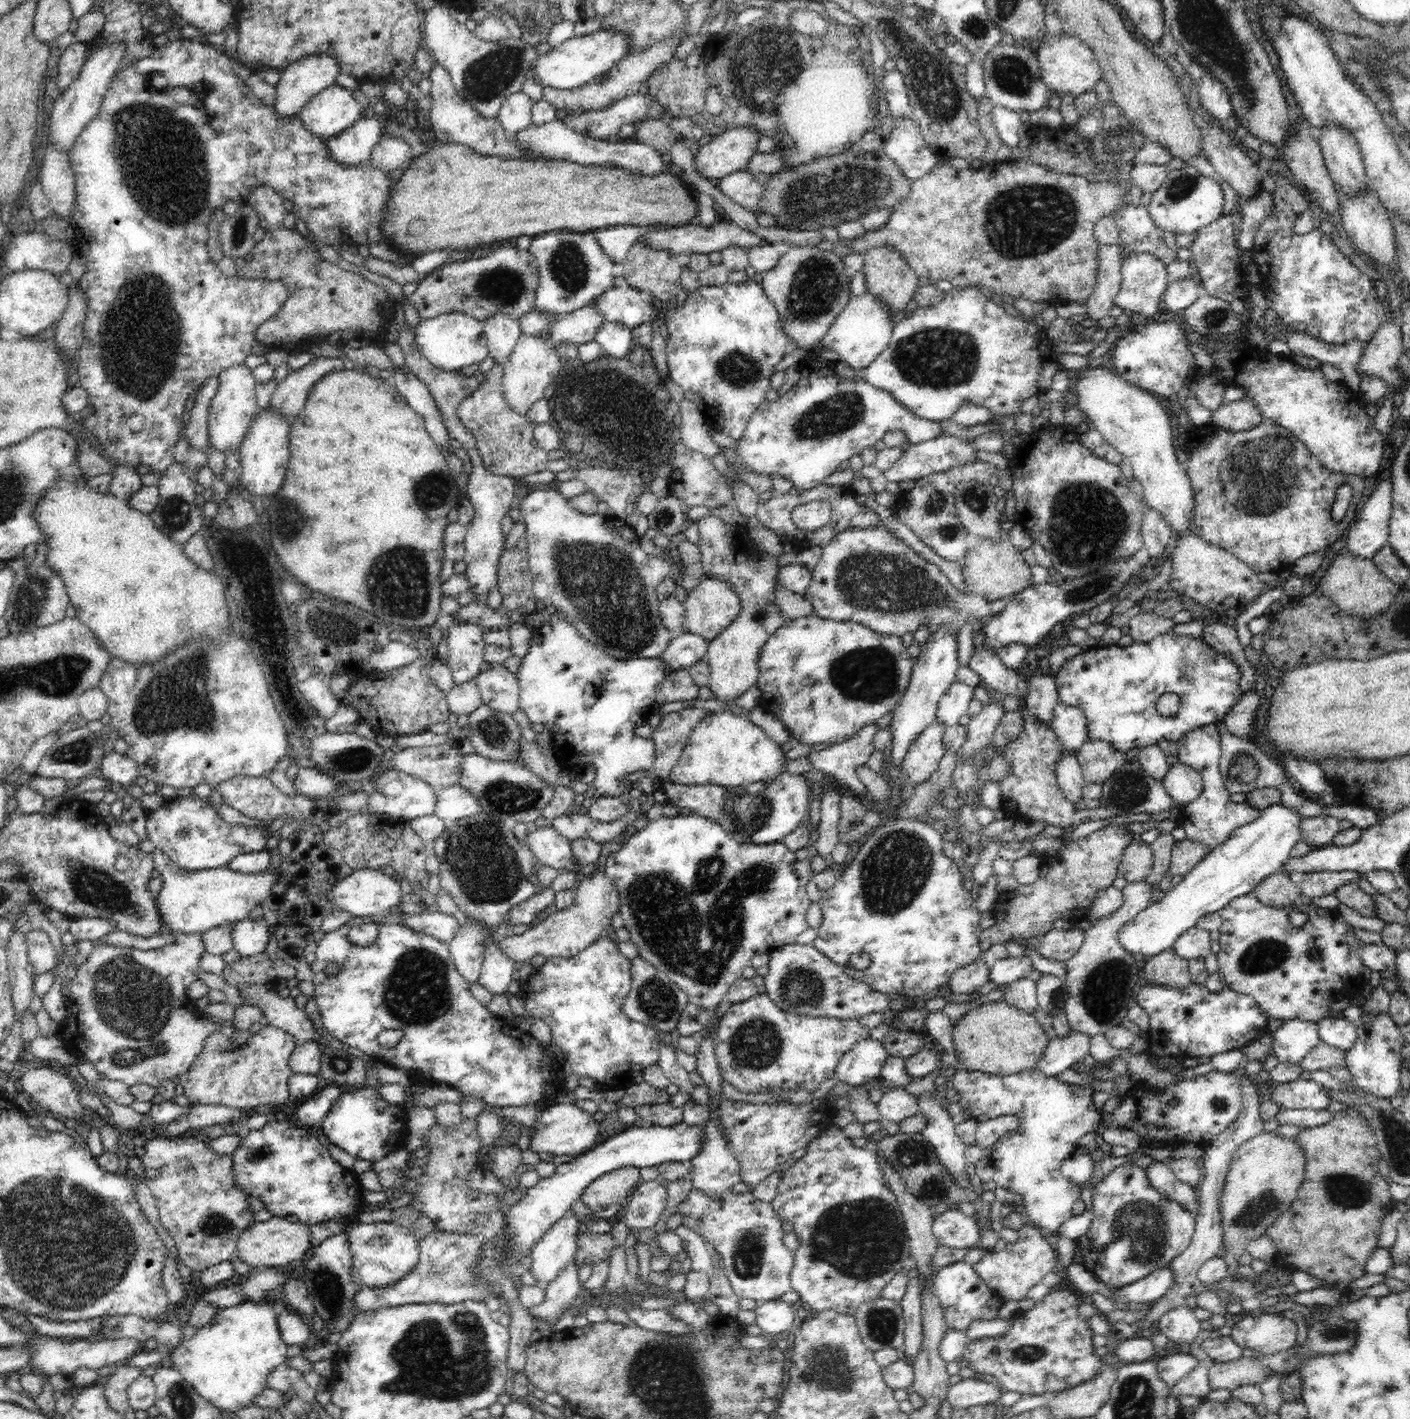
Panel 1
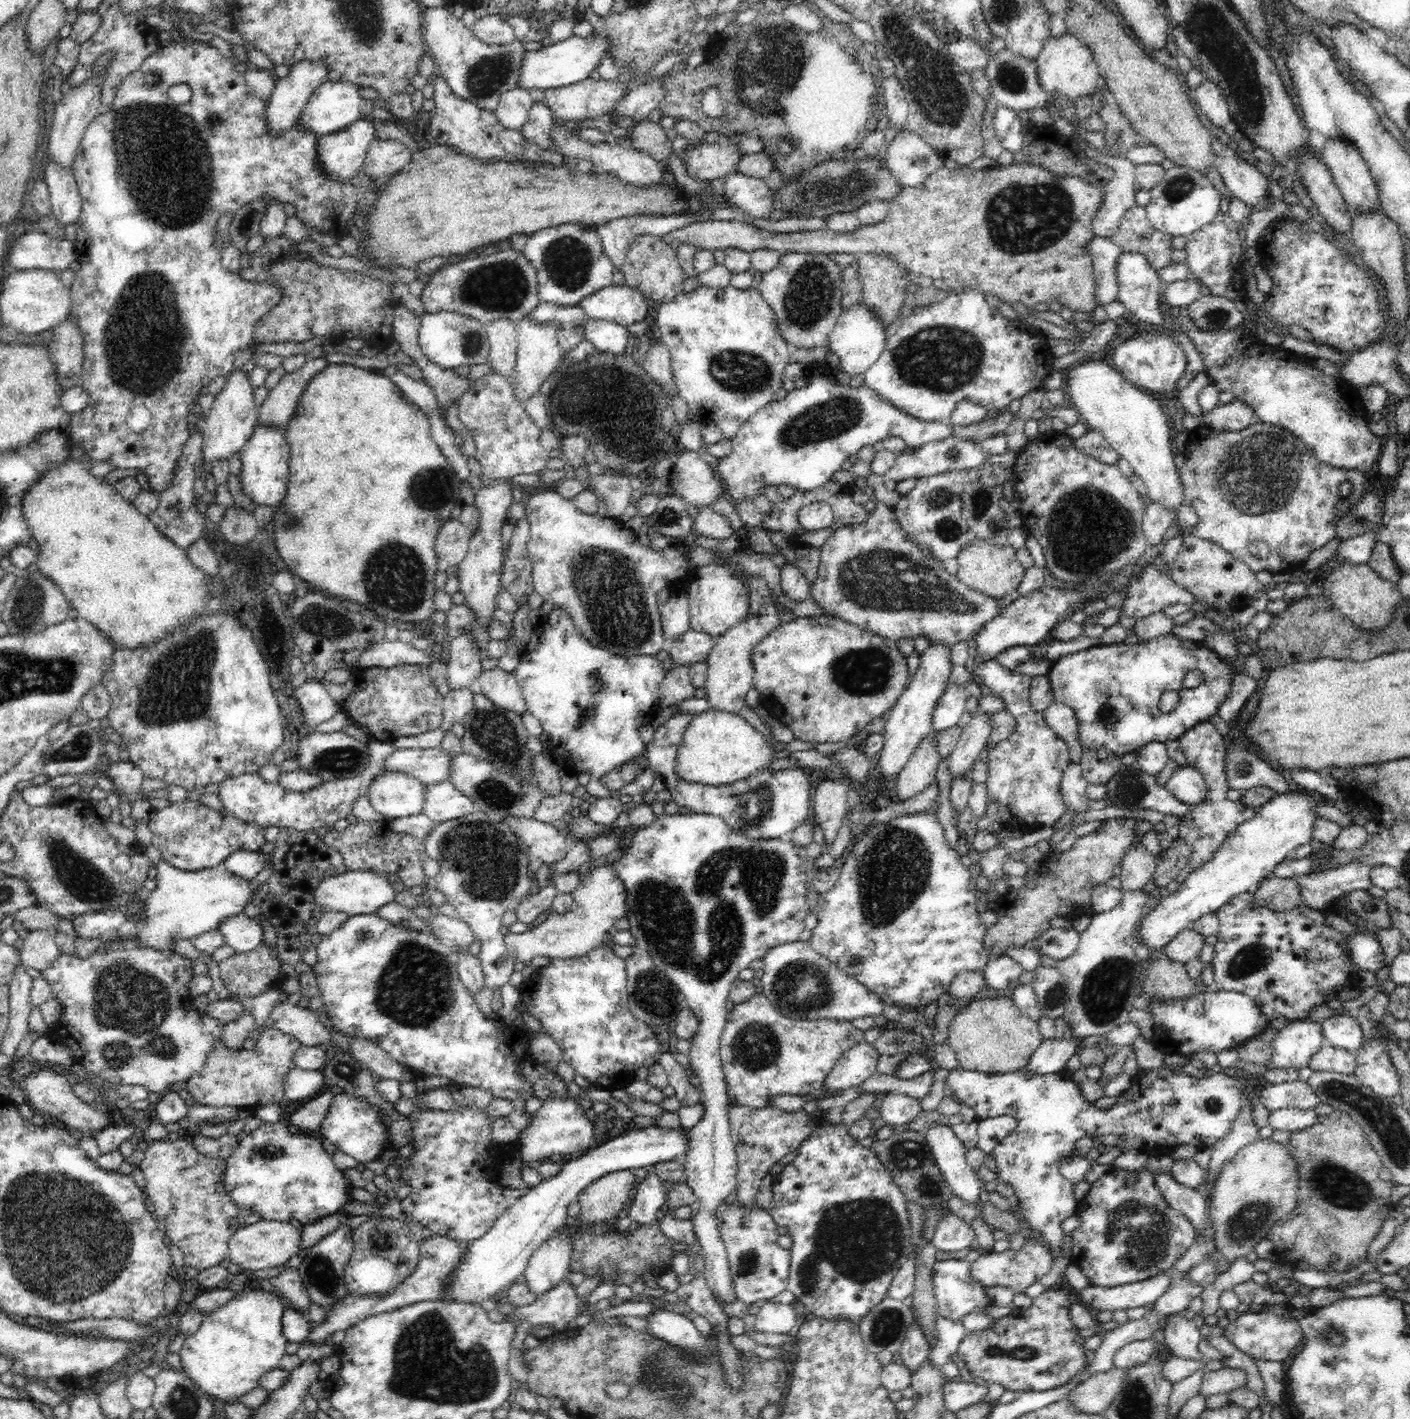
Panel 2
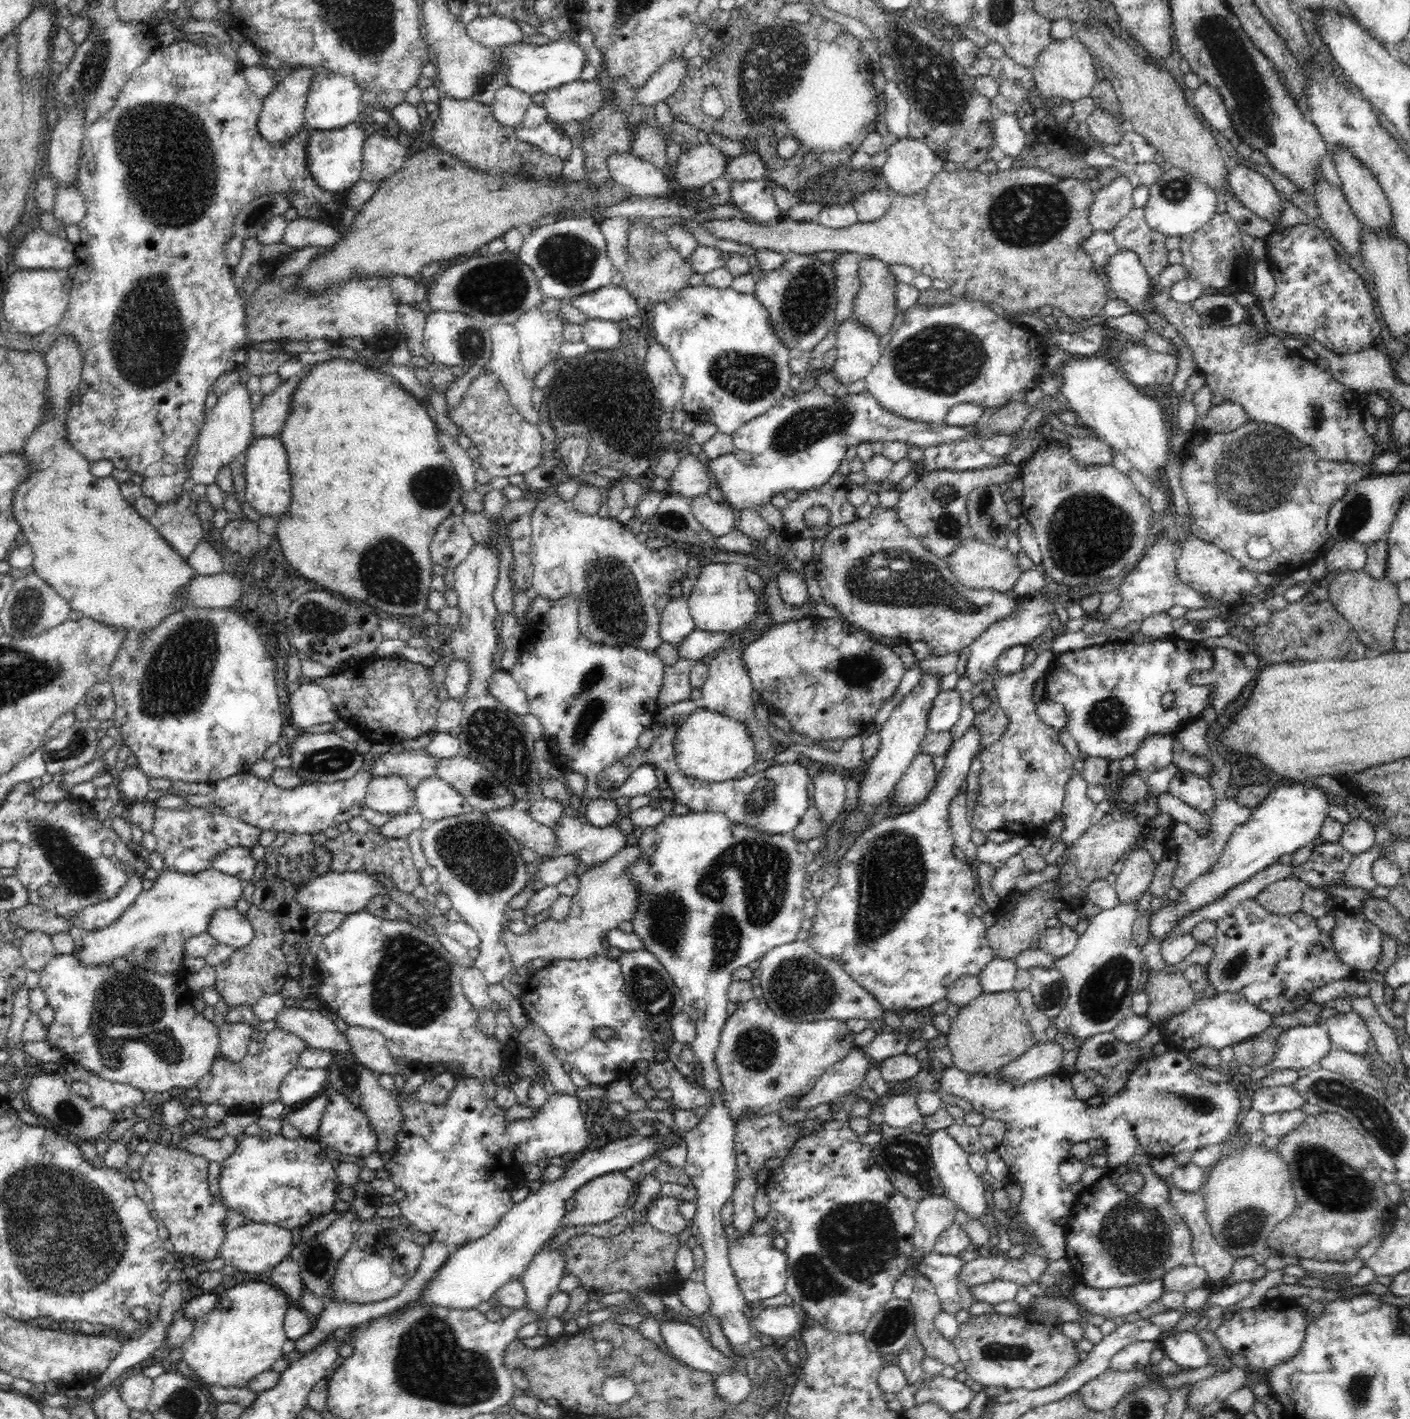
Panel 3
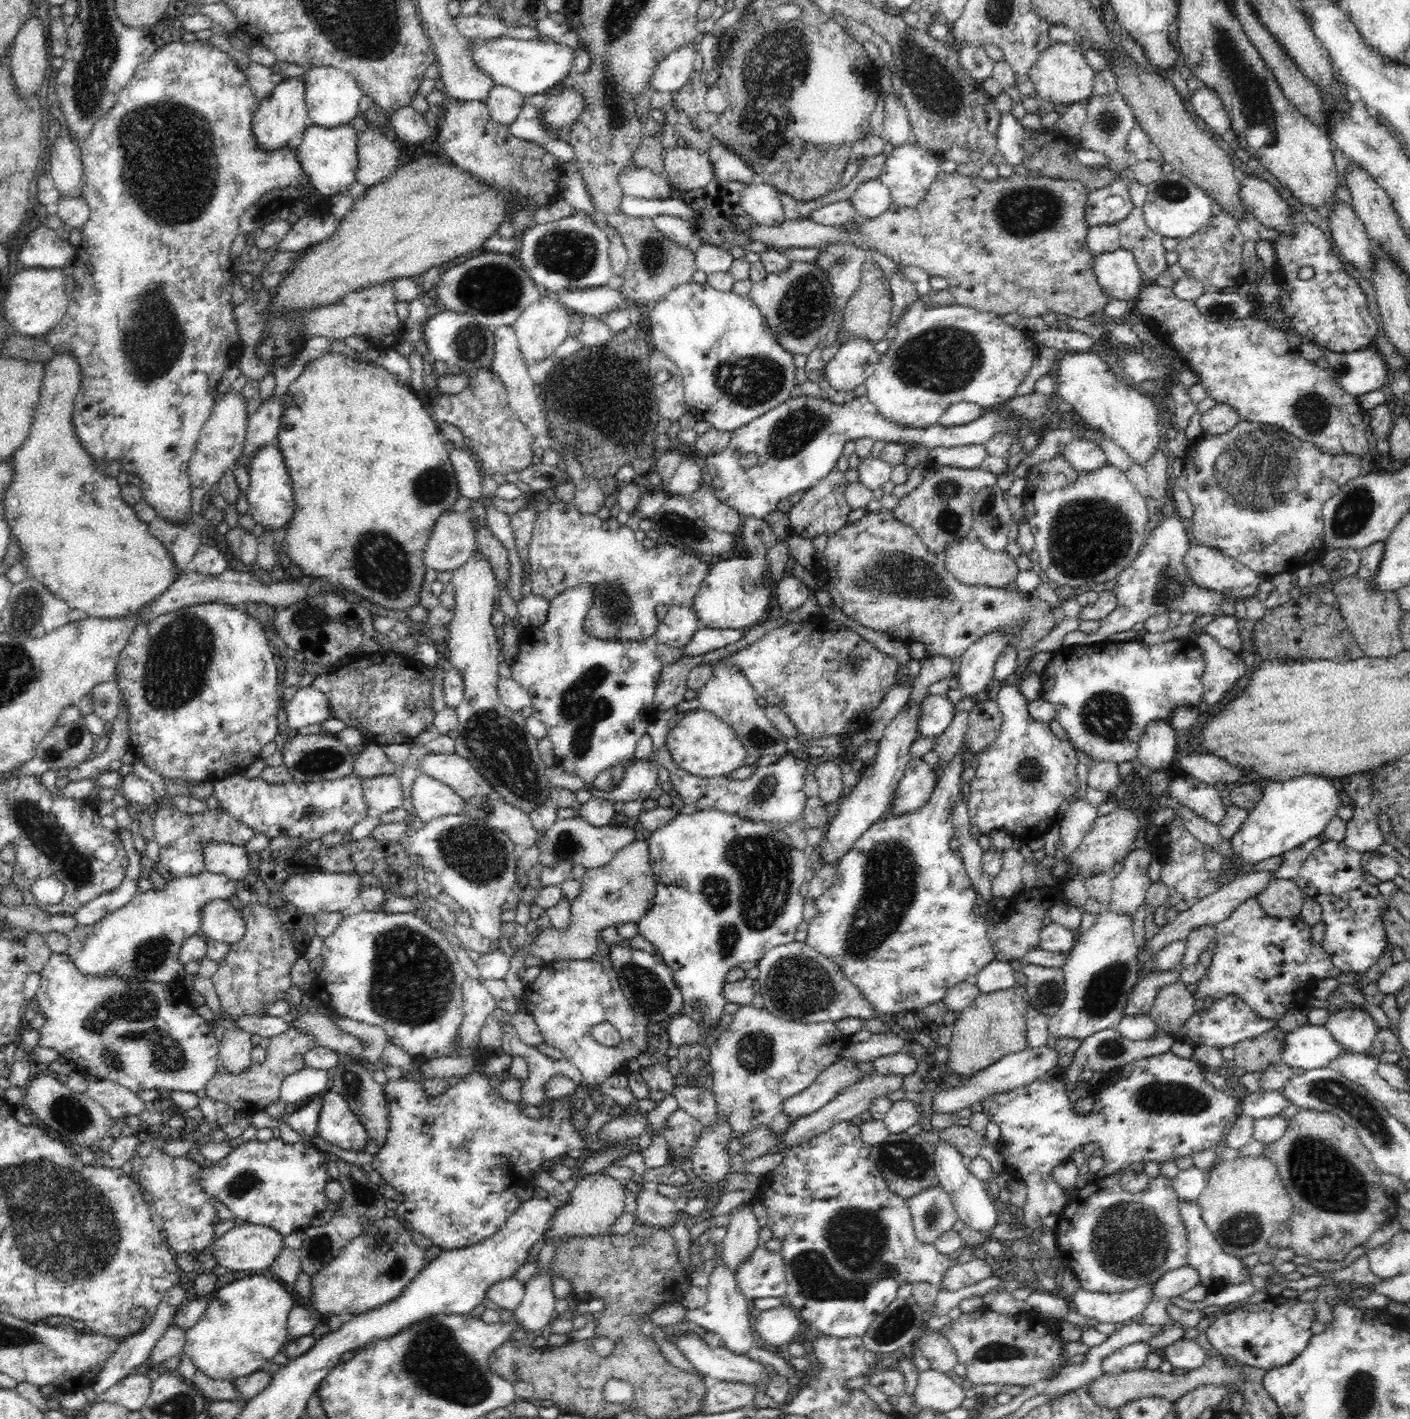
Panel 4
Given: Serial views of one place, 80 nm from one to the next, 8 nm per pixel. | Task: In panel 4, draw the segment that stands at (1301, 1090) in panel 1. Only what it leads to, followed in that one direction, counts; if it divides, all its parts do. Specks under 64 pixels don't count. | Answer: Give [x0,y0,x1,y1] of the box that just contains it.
[1239,1089,1292,1120]

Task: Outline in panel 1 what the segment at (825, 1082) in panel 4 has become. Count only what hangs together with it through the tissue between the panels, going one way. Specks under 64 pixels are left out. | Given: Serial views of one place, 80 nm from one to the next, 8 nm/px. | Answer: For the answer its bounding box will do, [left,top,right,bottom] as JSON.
[835,1037,888,1087]

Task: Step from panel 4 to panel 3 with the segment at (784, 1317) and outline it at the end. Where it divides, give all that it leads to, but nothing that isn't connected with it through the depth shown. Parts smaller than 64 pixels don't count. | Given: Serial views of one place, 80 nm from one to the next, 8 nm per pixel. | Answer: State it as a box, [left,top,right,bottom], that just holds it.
[752,1303,803,1340]

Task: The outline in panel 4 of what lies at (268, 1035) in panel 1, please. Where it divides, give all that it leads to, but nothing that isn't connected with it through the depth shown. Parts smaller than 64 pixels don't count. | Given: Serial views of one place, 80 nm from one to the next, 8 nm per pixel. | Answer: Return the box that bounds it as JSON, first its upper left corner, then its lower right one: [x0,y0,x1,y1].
[204,1027,316,1115]

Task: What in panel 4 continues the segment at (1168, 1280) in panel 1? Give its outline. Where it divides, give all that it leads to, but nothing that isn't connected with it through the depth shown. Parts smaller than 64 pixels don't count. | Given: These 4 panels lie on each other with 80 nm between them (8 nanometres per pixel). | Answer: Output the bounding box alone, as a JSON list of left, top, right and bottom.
[1070,1285,1153,1324]

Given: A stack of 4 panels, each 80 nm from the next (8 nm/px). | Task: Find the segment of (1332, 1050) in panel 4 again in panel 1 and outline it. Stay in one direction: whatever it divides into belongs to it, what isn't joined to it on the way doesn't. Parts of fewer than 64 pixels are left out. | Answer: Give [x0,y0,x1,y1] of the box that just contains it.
[1271,1018,1321,1065]

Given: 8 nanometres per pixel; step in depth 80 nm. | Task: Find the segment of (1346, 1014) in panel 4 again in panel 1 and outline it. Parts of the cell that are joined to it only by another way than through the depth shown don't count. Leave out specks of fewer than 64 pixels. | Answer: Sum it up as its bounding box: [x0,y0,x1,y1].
[1317,1015,1358,1051]

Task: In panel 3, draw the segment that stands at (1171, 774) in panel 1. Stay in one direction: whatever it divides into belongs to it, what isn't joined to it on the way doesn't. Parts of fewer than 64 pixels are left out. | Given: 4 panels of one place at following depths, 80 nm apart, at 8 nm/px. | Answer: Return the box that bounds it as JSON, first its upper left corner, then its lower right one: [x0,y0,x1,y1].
[1168,770,1216,814]

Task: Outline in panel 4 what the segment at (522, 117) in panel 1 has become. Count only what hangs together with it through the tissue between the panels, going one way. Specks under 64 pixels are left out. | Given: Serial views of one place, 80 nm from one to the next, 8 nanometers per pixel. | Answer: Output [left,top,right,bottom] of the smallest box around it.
[484,84,526,127]

